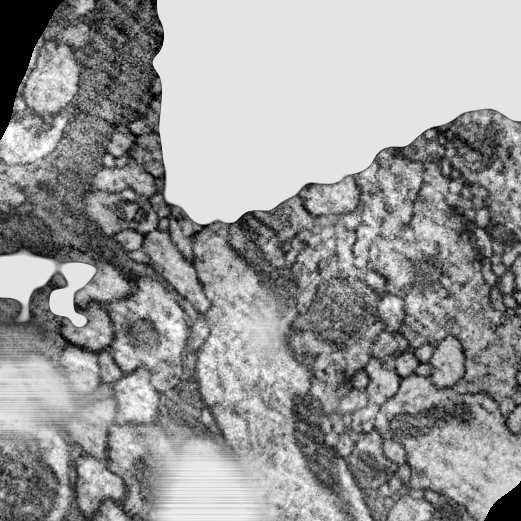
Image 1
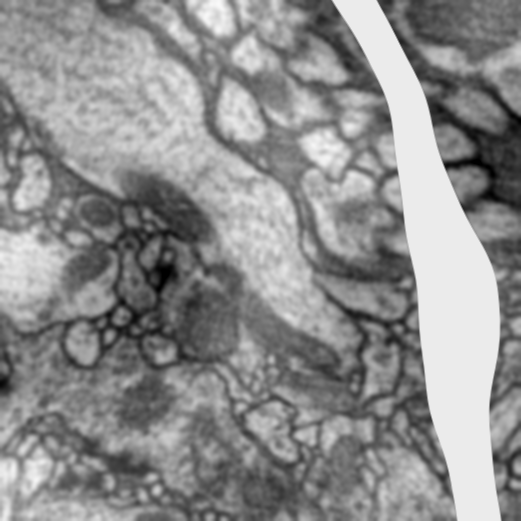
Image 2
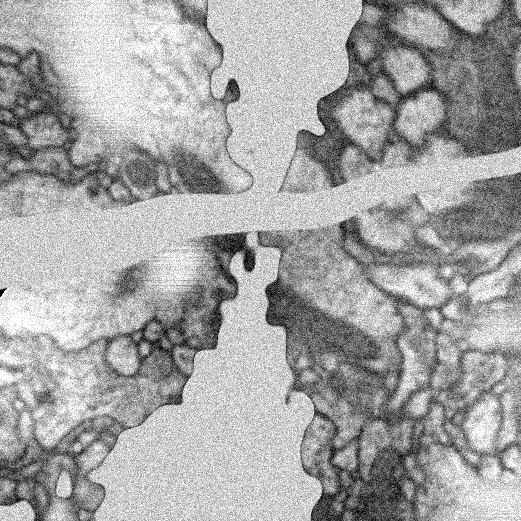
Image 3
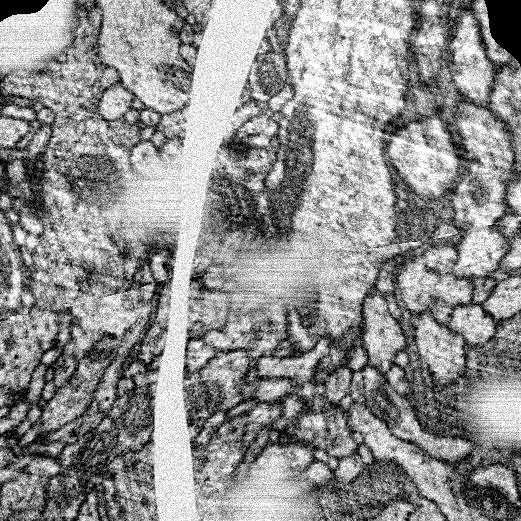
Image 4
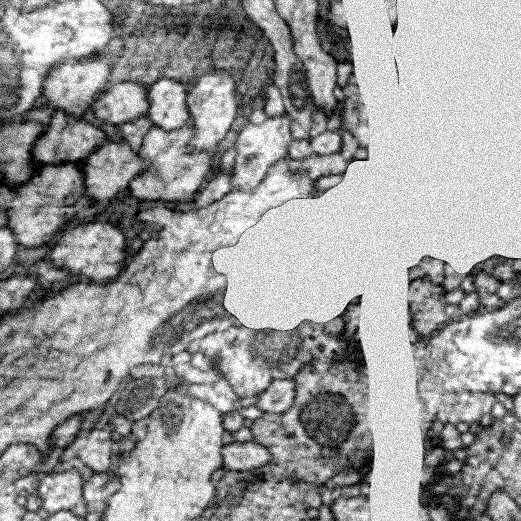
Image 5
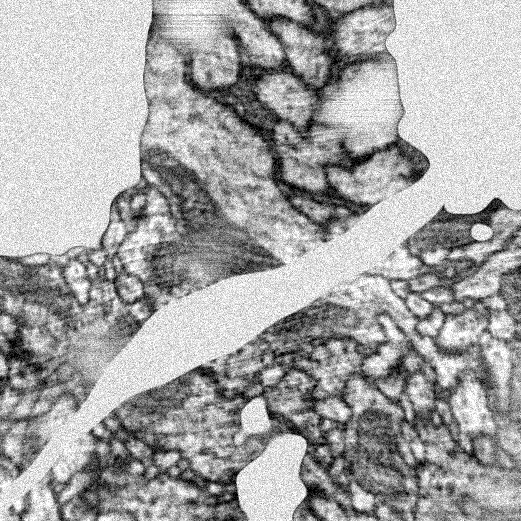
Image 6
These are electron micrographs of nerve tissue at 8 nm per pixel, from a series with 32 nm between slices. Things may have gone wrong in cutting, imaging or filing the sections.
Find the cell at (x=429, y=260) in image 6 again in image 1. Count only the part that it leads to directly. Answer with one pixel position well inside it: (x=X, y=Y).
(x=131, y=239)

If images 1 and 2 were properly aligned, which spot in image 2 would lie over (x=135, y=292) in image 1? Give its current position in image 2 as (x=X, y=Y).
(x=384, y=250)

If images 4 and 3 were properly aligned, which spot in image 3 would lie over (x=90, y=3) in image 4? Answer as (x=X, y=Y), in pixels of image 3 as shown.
(x=26, y=340)

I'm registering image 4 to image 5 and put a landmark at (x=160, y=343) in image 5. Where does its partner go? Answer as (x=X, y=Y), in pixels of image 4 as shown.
(x=297, y=125)

